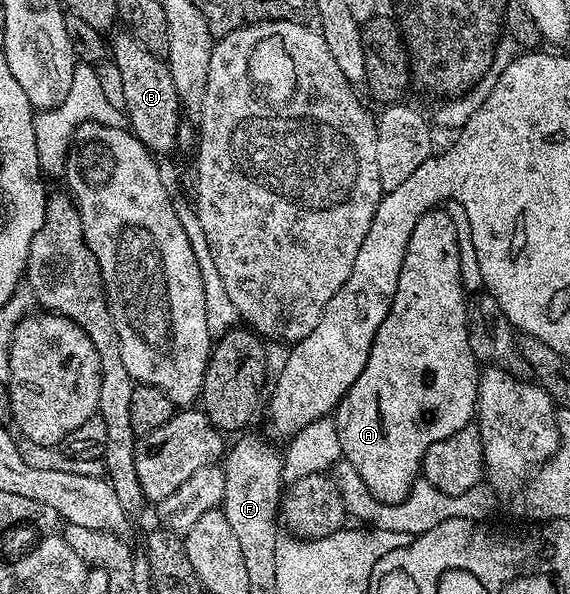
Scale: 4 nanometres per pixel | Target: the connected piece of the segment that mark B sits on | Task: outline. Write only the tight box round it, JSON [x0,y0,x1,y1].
[110,32,182,156]

